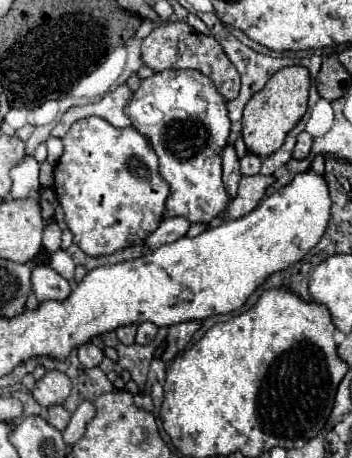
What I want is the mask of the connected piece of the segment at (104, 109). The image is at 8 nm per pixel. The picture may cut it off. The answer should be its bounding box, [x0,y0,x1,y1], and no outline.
[52,84,132,138]

